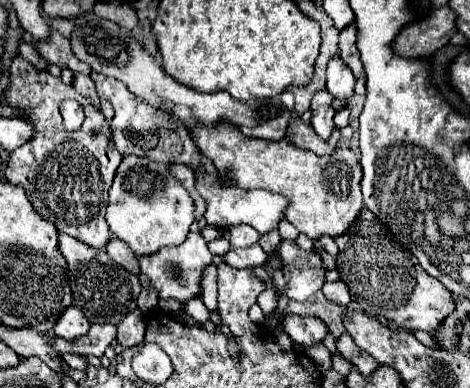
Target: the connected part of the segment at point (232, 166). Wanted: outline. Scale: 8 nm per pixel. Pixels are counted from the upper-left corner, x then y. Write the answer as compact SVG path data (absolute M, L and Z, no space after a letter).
M192 122L188 130L198 150L212 160L218 174L226 176L234 186L244 190L266 188L282 194L288 200L286 220L292 222L300 234L314 240L322 234L340 236L362 210L362 168L356 154L348 148L336 148L332 156L314 156L308 150L292 146L288 140L266 142L246 138L238 134L234 126L226 126L226 122L218 122L218 126L194 126Z

